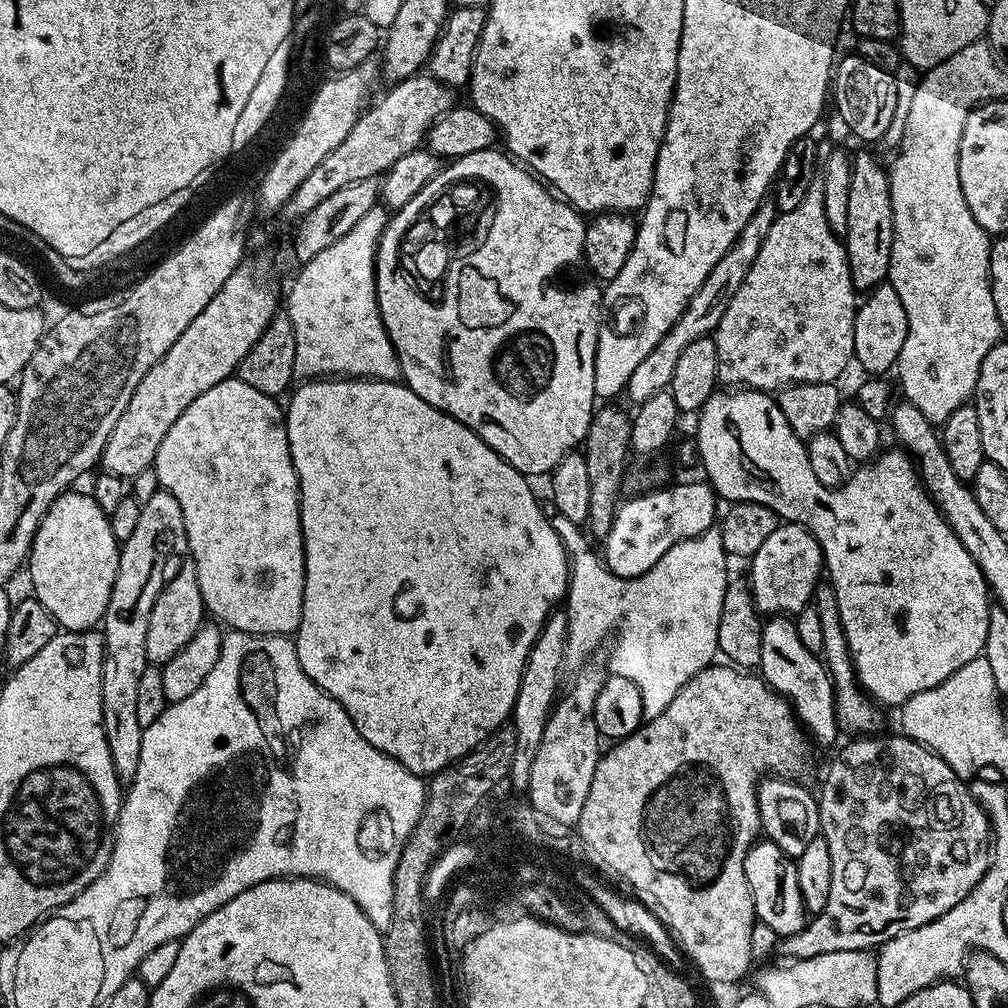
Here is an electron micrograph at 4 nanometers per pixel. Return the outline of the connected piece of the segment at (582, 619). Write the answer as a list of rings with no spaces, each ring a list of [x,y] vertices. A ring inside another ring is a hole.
[[[559,514],[551,517],[554,530],[558,534],[558,538],[562,542],[565,554],[568,555],[568,562],[570,571],[568,573],[568,595],[566,597],[566,615],[568,618],[568,638],[566,640],[566,654],[564,655],[565,661],[569,665],[576,664],[575,666],[583,666],[593,659],[592,656],[600,648],[600,643],[607,638],[611,632],[616,632],[616,641],[612,644],[612,668],[611,671],[615,675],[622,678],[630,678],[630,682],[634,682],[634,686],[639,684],[652,684],[652,694],[656,696],[674,696],[678,694],[678,690],[682,690],[682,686],[686,686],[686,682],[690,682],[690,678],[696,676],[704,668],[709,667],[717,659],[718,656],[718,618],[722,614],[722,598],[726,594],[726,586],[730,579],[728,573],[729,557],[724,551],[722,546],[722,538],[720,537],[719,527],[713,526],[708,531],[698,534],[696,537],[688,537],[685,540],[678,542],[672,546],[670,550],[663,554],[662,558],[658,559],[657,564],[640,577],[634,577],[632,580],[626,578],[616,577],[614,573],[607,568],[603,559],[591,548],[593,545],[590,543],[590,537],[581,525],[570,522],[566,518],[562,518]]]

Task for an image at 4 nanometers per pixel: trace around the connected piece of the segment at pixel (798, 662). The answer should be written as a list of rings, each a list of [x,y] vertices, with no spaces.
[[[776,614],[762,624],[762,650],[760,651],[759,675],[791,703],[807,735],[820,744],[832,744],[838,733],[836,719],[836,695],[832,689],[832,677],[821,657],[802,646],[798,638],[795,619]]]

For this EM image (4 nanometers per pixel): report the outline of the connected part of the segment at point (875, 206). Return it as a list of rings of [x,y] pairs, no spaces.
[[[868,152],[852,156],[850,202],[848,203],[846,234],[842,237],[848,255],[850,278],[857,293],[867,294],[885,283],[890,270],[890,250],[894,238],[894,218],[890,206],[888,172]]]

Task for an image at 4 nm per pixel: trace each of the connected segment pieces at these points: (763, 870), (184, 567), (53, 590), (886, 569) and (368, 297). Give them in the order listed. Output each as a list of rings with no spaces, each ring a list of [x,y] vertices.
[[[757,842],[746,854],[744,869],[757,921],[770,926],[770,930],[774,930],[780,938],[801,932],[806,923],[806,909],[802,902],[802,890],[798,888],[795,859],[778,850],[778,846],[771,842]]]
[[[191,558],[185,559],[180,567],[168,578],[167,584],[158,594],[154,602],[154,610],[150,610],[150,627],[146,629],[146,658],[149,665],[162,666],[206,622],[206,609],[202,598],[202,586],[198,586],[198,570]]]
[[[77,490],[63,492],[52,503],[42,522],[36,527],[32,539],[32,550],[28,553],[26,573],[32,579],[31,595],[56,620],[57,625],[66,632],[87,632],[95,629],[106,614],[106,606],[110,602],[110,590],[114,586],[114,578],[120,561],[120,544],[114,538],[112,527],[108,521],[109,513],[98,506],[98,502],[90,494],[84,496]]]
[[[743,386],[737,387],[735,390],[717,390],[702,405],[695,420],[694,439],[696,451],[699,453],[698,464],[699,467],[704,467],[704,472],[708,475],[704,475],[707,483],[711,485],[721,501],[745,500],[766,506],[771,512],[775,512],[781,521],[789,524],[801,524],[803,528],[810,530],[810,534],[814,534],[814,538],[820,543],[820,548],[824,552],[826,576],[838,598],[838,614],[842,622],[842,630],[846,634],[848,648],[852,651],[852,661],[856,663],[856,679],[860,681],[861,688],[877,704],[881,706],[905,704],[914,694],[918,694],[922,690],[930,690],[934,686],[946,682],[946,678],[950,678],[950,674],[962,670],[962,666],[966,666],[966,662],[970,662],[975,656],[983,653],[990,607],[988,584],[984,581],[982,570],[974,562],[974,558],[970,558],[970,554],[966,554],[966,546],[962,546],[962,542],[958,542],[958,534],[954,534],[954,530],[950,528],[946,518],[940,513],[940,507],[932,501],[928,491],[924,489],[924,484],[920,481],[920,473],[917,472],[916,465],[907,452],[903,450],[881,451],[871,462],[857,467],[843,485],[828,488],[815,478],[810,468],[810,458],[807,457],[805,441],[796,436],[794,430],[790,430],[790,422],[786,422],[786,414],[782,414],[782,410],[769,393],[758,392],[755,388]]]
[[[377,206],[366,210],[366,215],[334,246],[326,246],[322,254],[314,254],[310,262],[299,269],[296,281],[288,292],[286,314],[294,326],[294,370],[300,378],[363,378],[366,380],[399,381],[398,354],[386,334],[382,314],[376,301],[376,247],[388,224],[389,209]]]

